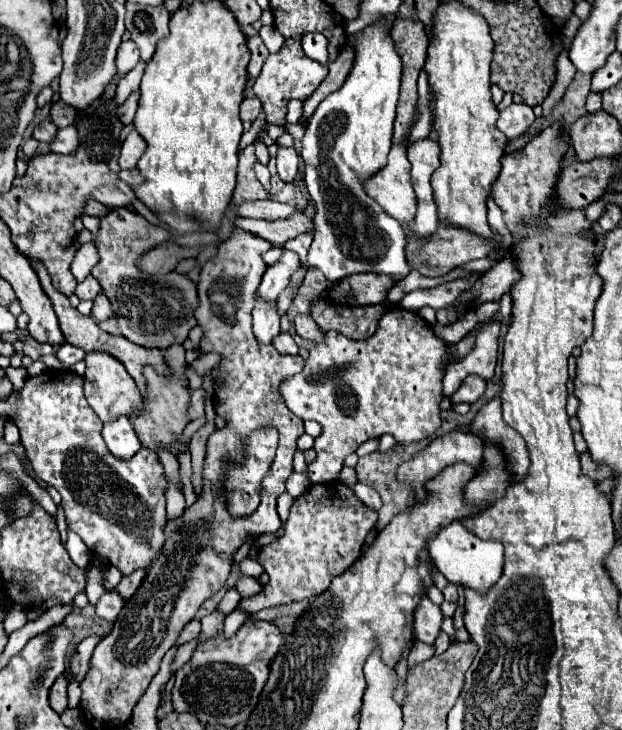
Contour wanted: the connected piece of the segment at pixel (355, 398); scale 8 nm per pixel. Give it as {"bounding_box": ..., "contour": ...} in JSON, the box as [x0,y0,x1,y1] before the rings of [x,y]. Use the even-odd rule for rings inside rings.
{"bounding_box":[282,309,446,483],"contour":[[[388,309],[388,313],[380,319],[376,333],[366,341],[348,339],[336,331],[328,331],[324,343],[314,345],[310,357],[300,375],[282,385],[282,395],[288,409],[300,419],[314,419],[322,425],[322,435],[316,439],[318,455],[308,465],[308,477],[312,483],[332,483],[338,479],[340,469],[344,467],[344,459],[354,453],[366,439],[380,437],[390,433],[398,443],[412,443],[430,437],[440,427],[438,403],[442,399],[442,377],[446,363],[446,343],[438,339],[428,323],[412,311],[406,309]]]}

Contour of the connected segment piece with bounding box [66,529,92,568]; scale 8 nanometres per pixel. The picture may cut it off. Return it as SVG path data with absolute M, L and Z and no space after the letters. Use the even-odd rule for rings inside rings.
M68 529L66 549L72 561L78 567L85 568L90 563L92 553L90 553L90 550L86 547L82 539L70 529Z

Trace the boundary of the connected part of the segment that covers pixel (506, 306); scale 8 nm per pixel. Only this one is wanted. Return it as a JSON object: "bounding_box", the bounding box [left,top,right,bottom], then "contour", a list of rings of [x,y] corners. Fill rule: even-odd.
{"bounding_box":[490,293,512,323],"contour":[[[506,293],[502,299],[500,299],[500,309],[498,309],[498,313],[490,319],[490,321],[498,321],[498,323],[502,323],[502,321],[508,321],[510,319],[510,311],[512,311],[512,303],[510,303],[512,299],[510,299],[510,295]]]}

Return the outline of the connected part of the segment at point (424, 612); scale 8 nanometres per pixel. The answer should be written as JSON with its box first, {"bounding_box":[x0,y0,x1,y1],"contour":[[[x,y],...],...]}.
{"bounding_box":[414,597,444,645],"contour":[[[424,597],[414,615],[414,637],[422,643],[434,645],[436,637],[440,635],[442,619],[444,619],[444,615],[442,615],[440,607],[434,605],[428,597]]]}

